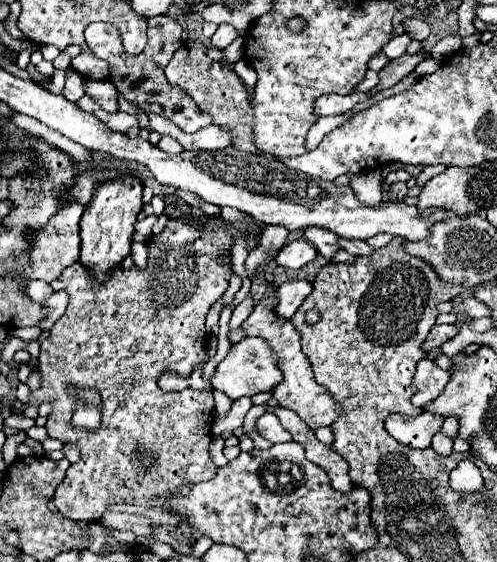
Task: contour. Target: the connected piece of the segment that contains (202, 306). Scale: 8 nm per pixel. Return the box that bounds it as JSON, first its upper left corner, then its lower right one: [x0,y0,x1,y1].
[29,218,259,522]

